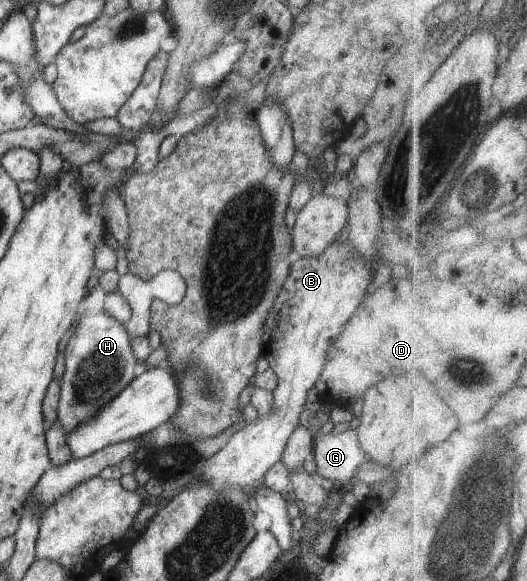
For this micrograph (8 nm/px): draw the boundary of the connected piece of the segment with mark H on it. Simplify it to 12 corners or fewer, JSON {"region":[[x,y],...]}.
{"region":[[80,320],[63,352],[66,434],[134,378],[125,326]]}

